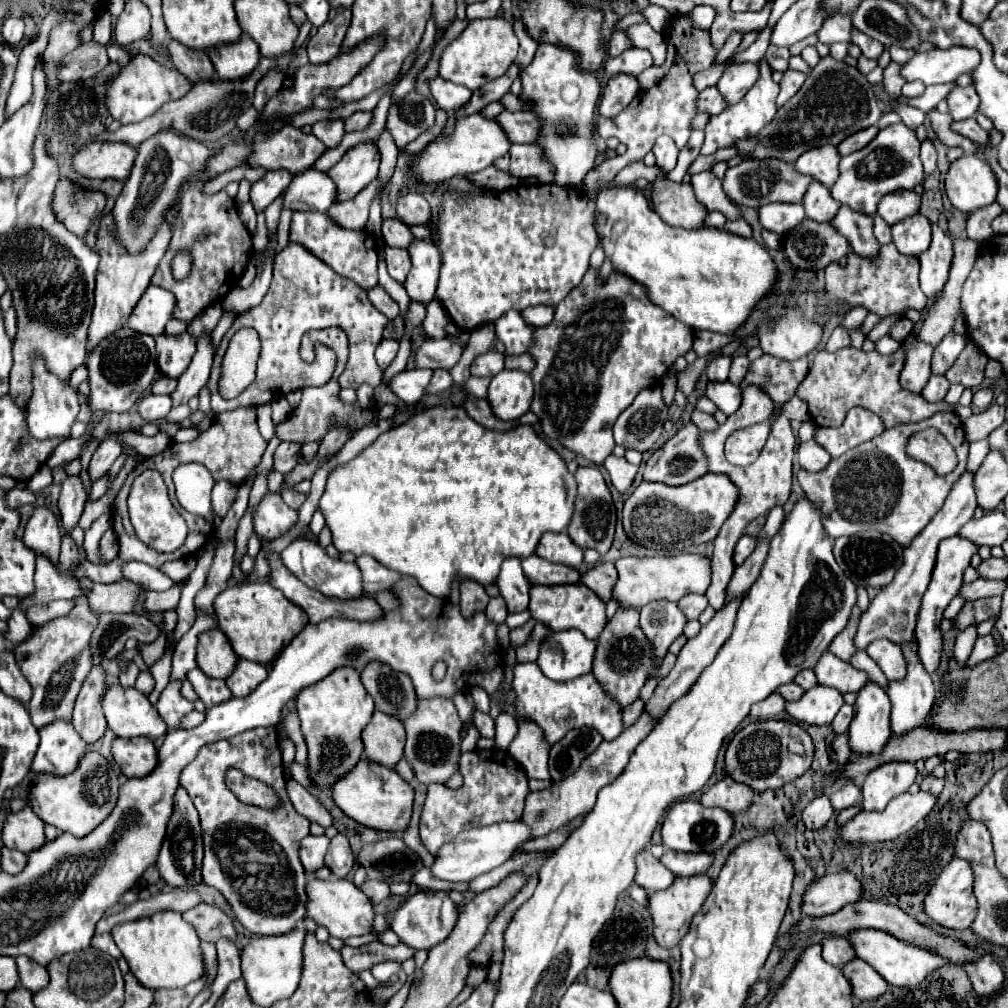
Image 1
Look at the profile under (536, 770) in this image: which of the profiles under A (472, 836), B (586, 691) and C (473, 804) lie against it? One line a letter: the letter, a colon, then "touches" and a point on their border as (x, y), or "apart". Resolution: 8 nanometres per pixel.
A: apart
B: touches (536, 726)
C: touches (518, 762)

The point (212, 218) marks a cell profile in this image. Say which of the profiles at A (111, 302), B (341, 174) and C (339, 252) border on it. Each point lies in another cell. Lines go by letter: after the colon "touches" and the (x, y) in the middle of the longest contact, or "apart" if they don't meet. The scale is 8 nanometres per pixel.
A: touches (165, 250)
B: apart
C: apart

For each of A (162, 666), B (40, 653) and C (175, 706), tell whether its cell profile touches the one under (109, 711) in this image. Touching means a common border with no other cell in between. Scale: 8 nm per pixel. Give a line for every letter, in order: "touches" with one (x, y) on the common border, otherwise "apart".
A: touches (150, 701)
B: apart
C: touches (161, 717)

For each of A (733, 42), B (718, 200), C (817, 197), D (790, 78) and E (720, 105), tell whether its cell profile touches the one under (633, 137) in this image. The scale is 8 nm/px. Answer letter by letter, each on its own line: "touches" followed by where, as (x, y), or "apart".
A: touches (714, 58)
B: apart
C: apart
D: apart
E: touches (697, 103)

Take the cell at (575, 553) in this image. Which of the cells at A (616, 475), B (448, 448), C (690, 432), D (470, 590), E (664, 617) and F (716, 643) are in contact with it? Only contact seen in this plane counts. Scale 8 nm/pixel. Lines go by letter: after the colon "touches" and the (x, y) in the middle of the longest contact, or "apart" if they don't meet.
A: apart
B: touches (544, 533)
C: apart
D: apart
E: apart
F: apart

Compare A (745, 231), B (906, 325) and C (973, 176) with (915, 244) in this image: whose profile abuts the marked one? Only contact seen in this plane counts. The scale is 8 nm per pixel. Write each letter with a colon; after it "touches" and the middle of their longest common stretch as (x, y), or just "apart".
A: apart
B: apart
C: apart

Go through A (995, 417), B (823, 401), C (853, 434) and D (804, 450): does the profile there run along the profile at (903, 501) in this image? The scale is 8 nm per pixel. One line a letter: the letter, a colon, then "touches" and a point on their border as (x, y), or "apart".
A: touches (964, 433)
B: touches (921, 420)
C: touches (858, 445)
D: touches (818, 471)

